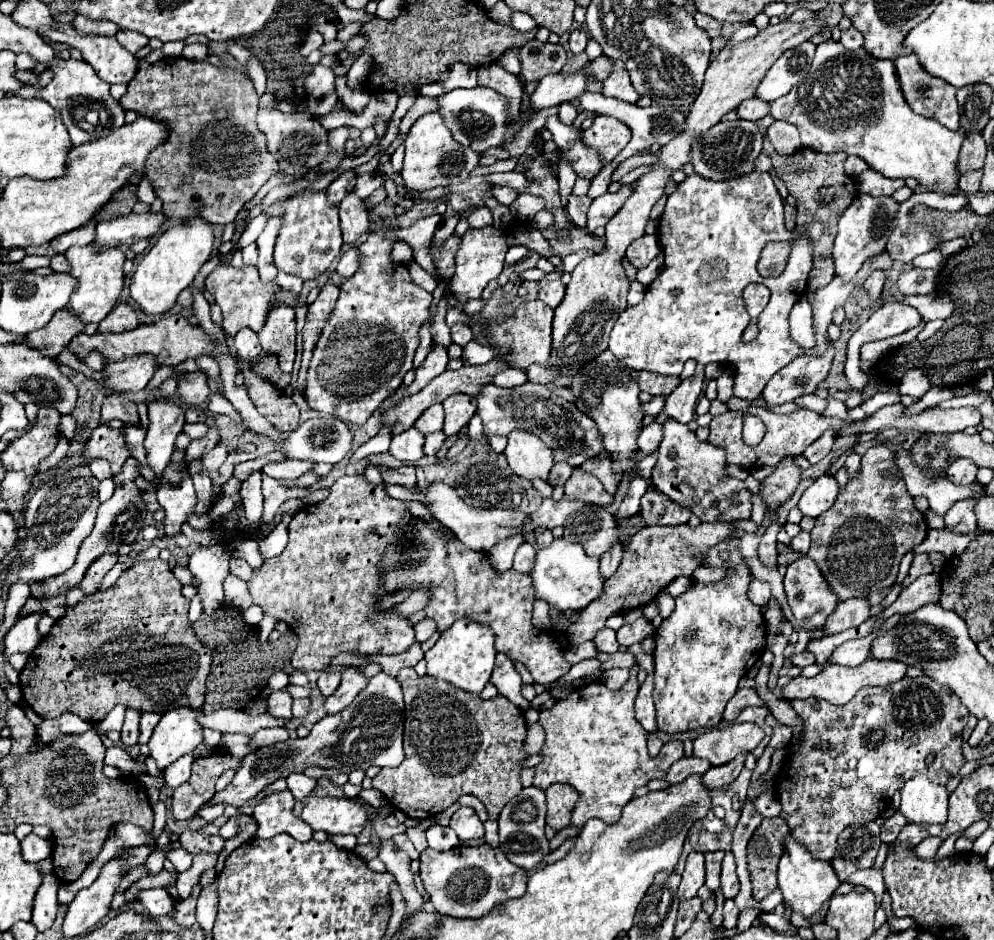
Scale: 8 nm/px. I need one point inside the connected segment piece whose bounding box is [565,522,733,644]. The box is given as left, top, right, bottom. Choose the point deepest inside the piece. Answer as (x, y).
(656, 555)

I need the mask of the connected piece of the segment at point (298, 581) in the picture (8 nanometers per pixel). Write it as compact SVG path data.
M343 476L329 490L331 494L323 502L309 504L293 516L289 522L289 542L283 554L265 560L261 568L253 570L247 582L253 604L261 606L265 614L287 622L299 636L299 644L291 658L295 670L325 670L333 656L347 650L361 654L401 654L415 642L413 626L407 618L376 610L376 599L383 596L379 590L377 562L387 544L393 542L397 528L407 524L411 514L401 500L385 494L385 484L373 486L365 476Z

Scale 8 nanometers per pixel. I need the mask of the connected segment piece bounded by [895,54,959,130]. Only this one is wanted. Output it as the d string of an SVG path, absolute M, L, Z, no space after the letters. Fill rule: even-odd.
M907 54L907 56L897 58L895 70L899 74L903 94L909 102L909 106L915 110L915 114L921 114L925 118L933 118L933 120L941 122L943 126L947 126L949 130L959 130L959 110L957 110L957 100L955 100L955 88L951 88L951 84L923 72L919 60L915 60L915 54Z

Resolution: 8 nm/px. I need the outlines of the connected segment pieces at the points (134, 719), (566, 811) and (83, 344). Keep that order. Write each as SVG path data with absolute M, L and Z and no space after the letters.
M127 708L125 712L125 722L121 728L121 742L125 746L135 746L139 740L139 720L141 720L141 712L135 708Z
M557 782L545 790L545 796L547 796L547 824L555 830L569 826L571 810L575 806L575 800L579 798L575 788Z
M171 314L167 318L161 318L155 324L139 324L135 330L129 332L121 332L121 334L95 334L95 336L87 336L87 334L77 334L71 342L69 342L69 350L79 356L81 360L85 358L87 352L91 350L99 350L107 362L111 360L121 360L127 358L131 354L153 354L157 358L159 364L163 366L177 366L179 362L187 360L187 358L197 358L199 354L209 354L213 352L211 340L207 338L207 334L203 330L199 330L197 326L191 326L187 322L187 318L183 314Z

